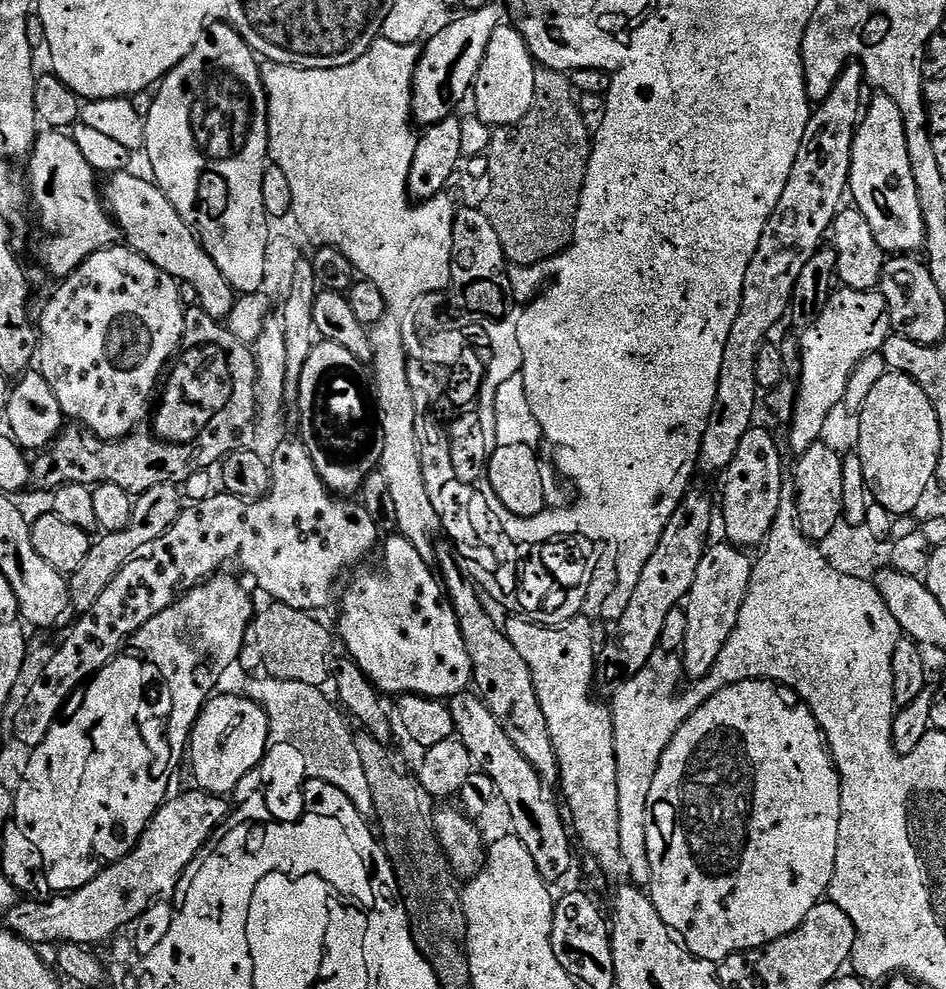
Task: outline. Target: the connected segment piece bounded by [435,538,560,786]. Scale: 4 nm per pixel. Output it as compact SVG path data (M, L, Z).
M441 539L435 563L437 567L440 566L438 567L439 579L444 585L444 591L447 592L449 600L452 601L452 609L458 618L458 626L462 630L462 638L470 654L475 691L490 710L490 714L498 718L498 726L506 730L506 738L514 742L518 754L522 754L522 758L526 758L526 762L534 766L542 782L549 786L559 785L558 758L552 745L550 730L546 726L546 714L542 714L542 706L534 690L534 678L530 674L530 666L522 662L522 654L514 650L514 642L510 642L503 627L498 626L498 620L496 624L495 618L488 613L488 608L484 605L479 590L476 589L470 560L461 555L461 549L457 548L452 540Z

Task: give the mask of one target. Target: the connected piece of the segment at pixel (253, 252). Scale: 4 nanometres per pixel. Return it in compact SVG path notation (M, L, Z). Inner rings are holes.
M227 22L215 24L209 23L204 32L198 38L194 50L182 58L178 66L174 66L172 71L160 81L155 89L156 97L152 100L148 112L146 108L146 119L144 121L144 146L143 151L148 152L148 164L152 167L151 179L170 198L174 210L192 227L192 233L200 239L200 244L214 258L214 266L222 270L222 278L230 282L232 291L237 294L259 293L265 277L266 261L266 236L268 221L268 207L262 202L262 174L270 163L268 154L268 96L264 92L264 83L260 77L261 61L248 43L237 34L236 29Z

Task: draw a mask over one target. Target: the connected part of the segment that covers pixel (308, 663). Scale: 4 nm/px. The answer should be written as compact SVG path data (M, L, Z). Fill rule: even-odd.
M275 602L269 605L254 620L254 644L261 651L263 671L274 680L327 681L330 657L333 655L331 634L315 620L317 617L311 612Z

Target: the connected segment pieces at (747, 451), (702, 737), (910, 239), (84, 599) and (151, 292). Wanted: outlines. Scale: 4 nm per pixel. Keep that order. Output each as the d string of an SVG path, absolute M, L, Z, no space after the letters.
M753 426L738 445L738 454L726 470L724 480L724 532L727 543L741 550L763 545L778 523L779 498L786 481L776 440L760 426Z
M747 680L718 690L676 731L670 746L658 762L654 782L648 799L646 822L646 850L650 854L652 904L658 910L662 922L671 928L685 948L699 960L719 962L735 952L749 952L763 944L774 942L790 934L808 919L810 910L825 899L832 884L832 875L838 854L838 822L840 821L840 773L832 762L824 733L814 714L803 702L787 704L785 693L771 680Z
M876 94L867 101L852 147L850 196L870 222L876 241L885 254L916 254L925 247L924 215L914 182L904 119L890 97Z
M174 484L154 486L143 492L141 496L135 497L128 527L123 532L104 532L101 540L93 539L90 554L86 554L82 566L78 566L78 570L71 573L68 580L71 607L75 611L77 608L77 613L80 614L88 612L90 606L94 606L94 602L98 602L102 590L106 590L106 586L110 586L110 582L114 582L118 570L122 570L122 566L126 566L128 560L133 560L139 552L149 548L158 538L162 538L162 534L166 534L166 530L170 530L170 526L174 526L181 511L182 492Z
M109 246L90 254L78 270L63 277L44 313L38 316L40 376L46 378L50 390L54 390L54 398L58 398L58 406L65 417L89 428L102 440L122 440L145 419L146 409L157 391L156 379L160 371L161 376L165 371L164 363L177 355L180 341L184 339L186 308L180 305L181 285L133 248L116 247Z

